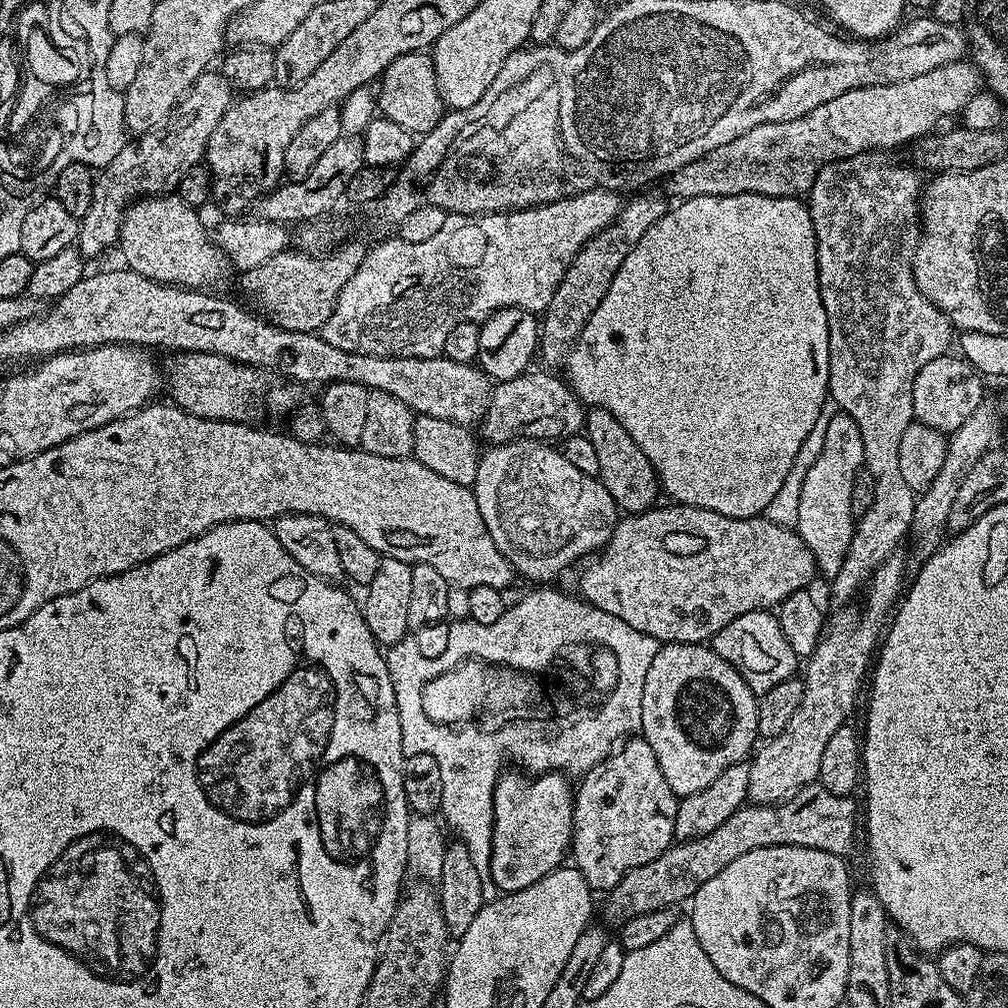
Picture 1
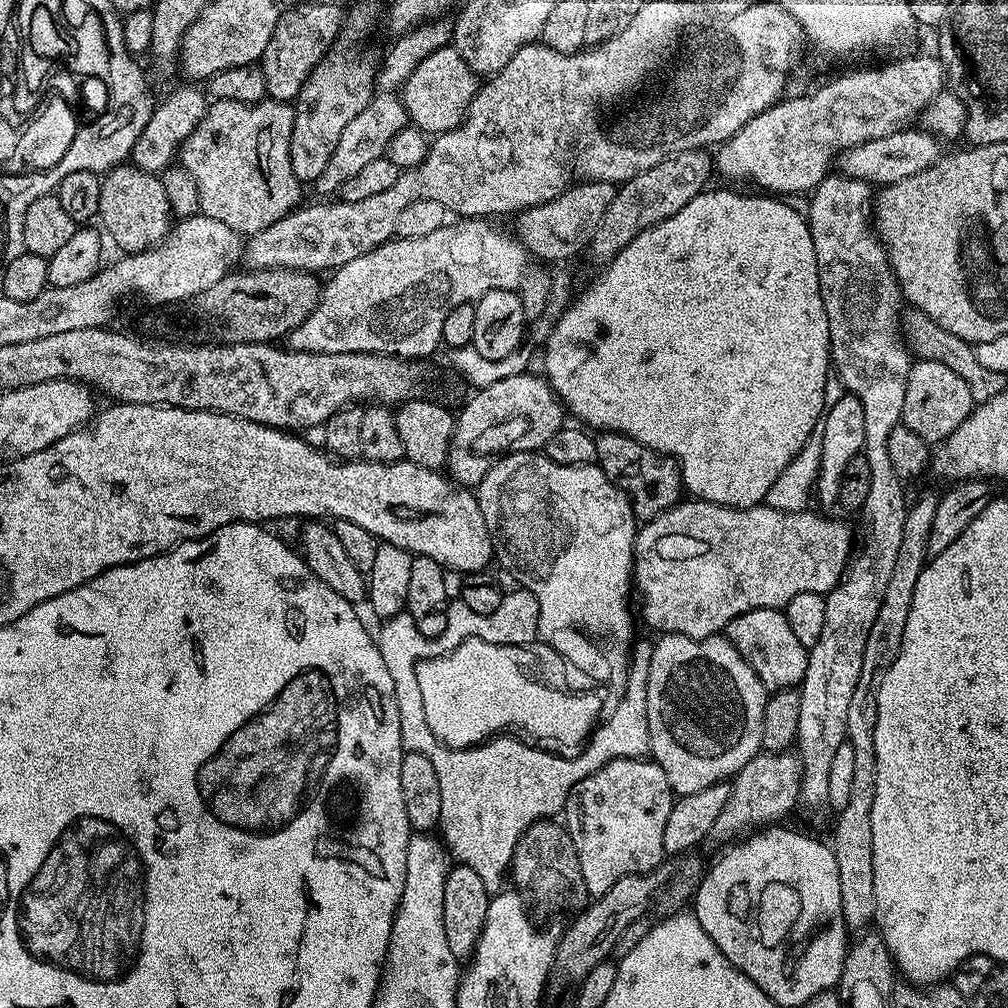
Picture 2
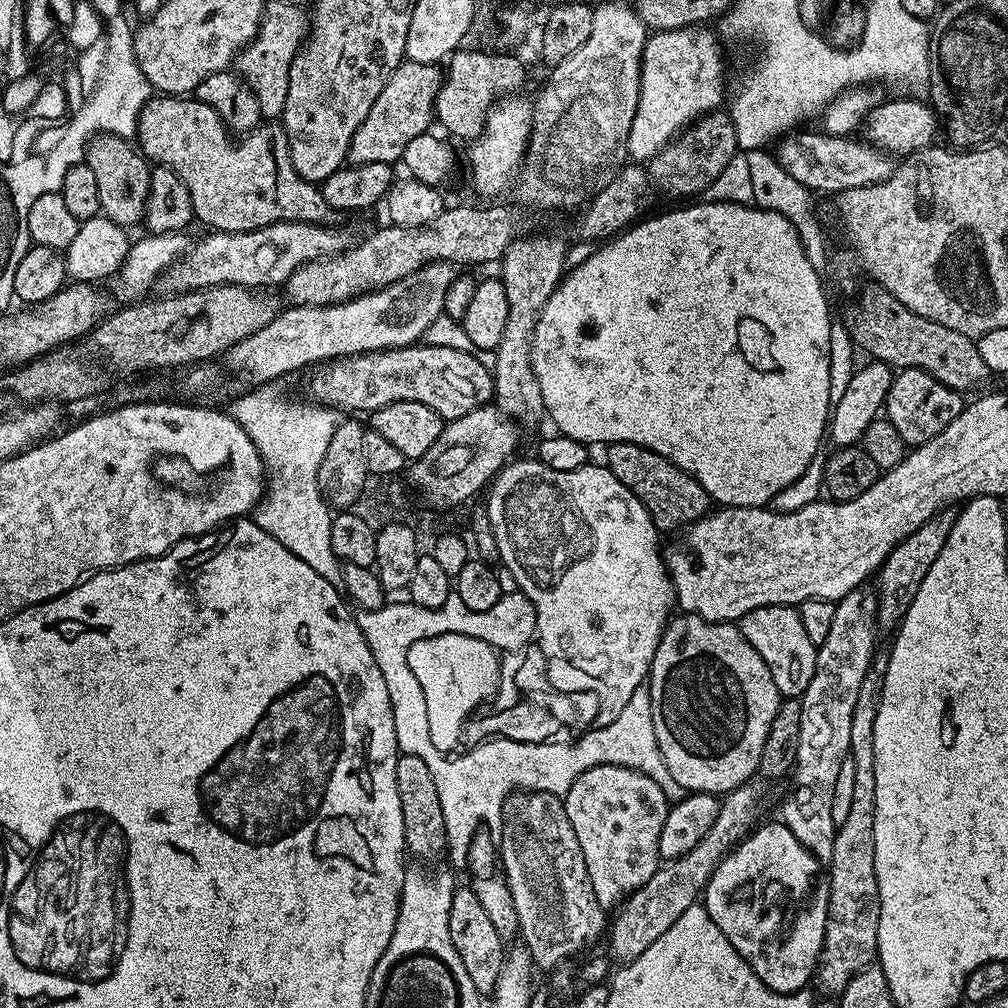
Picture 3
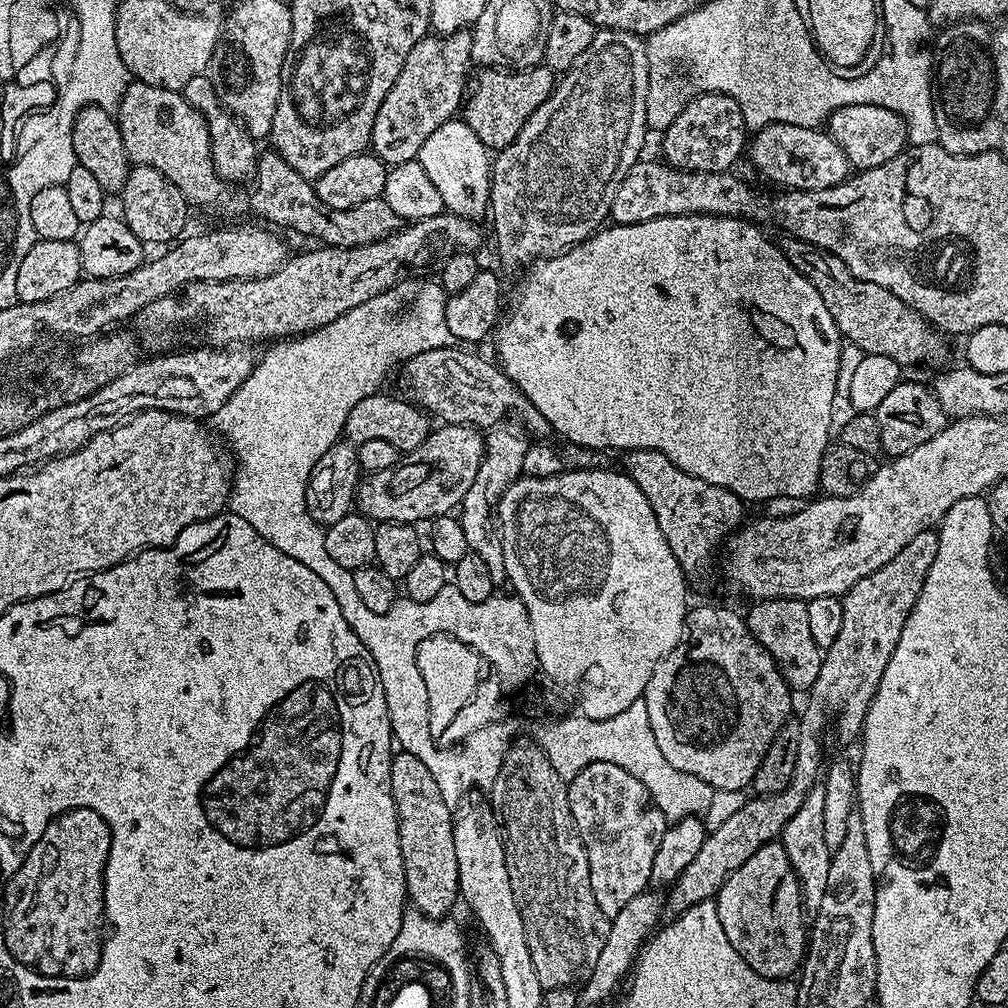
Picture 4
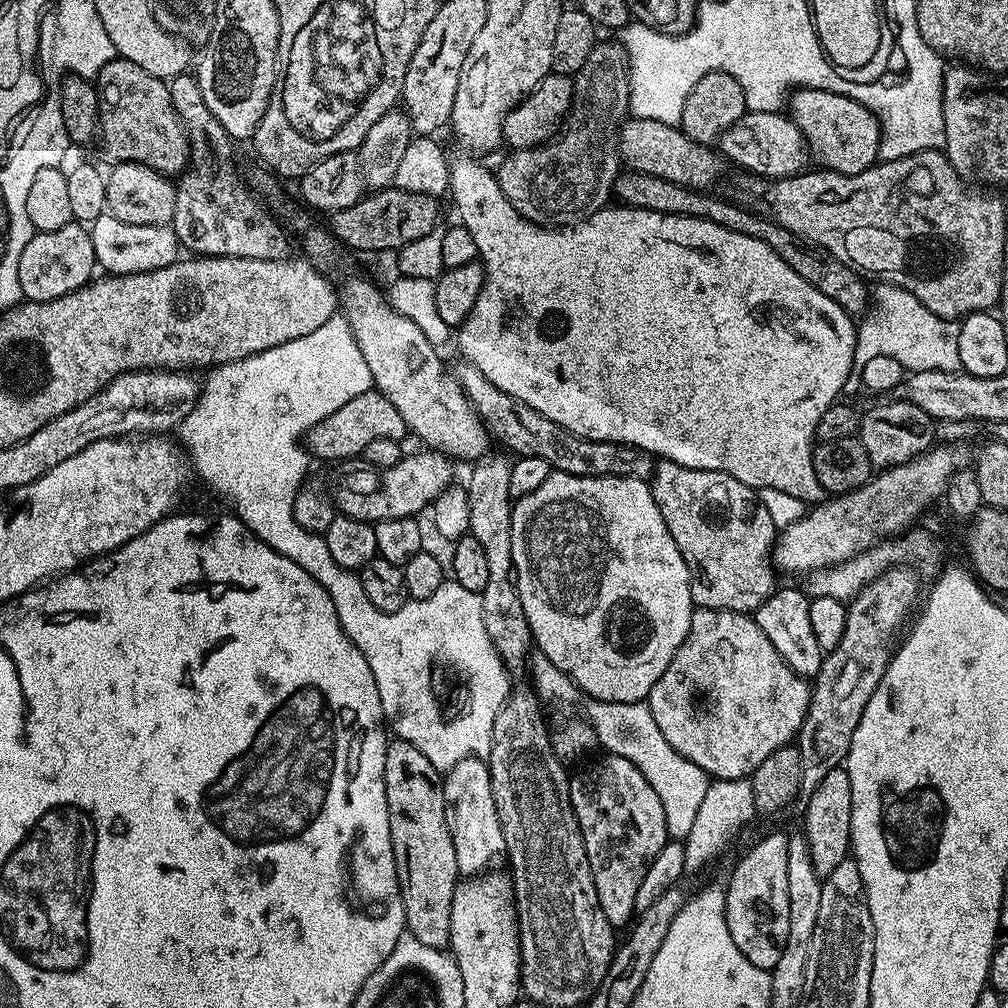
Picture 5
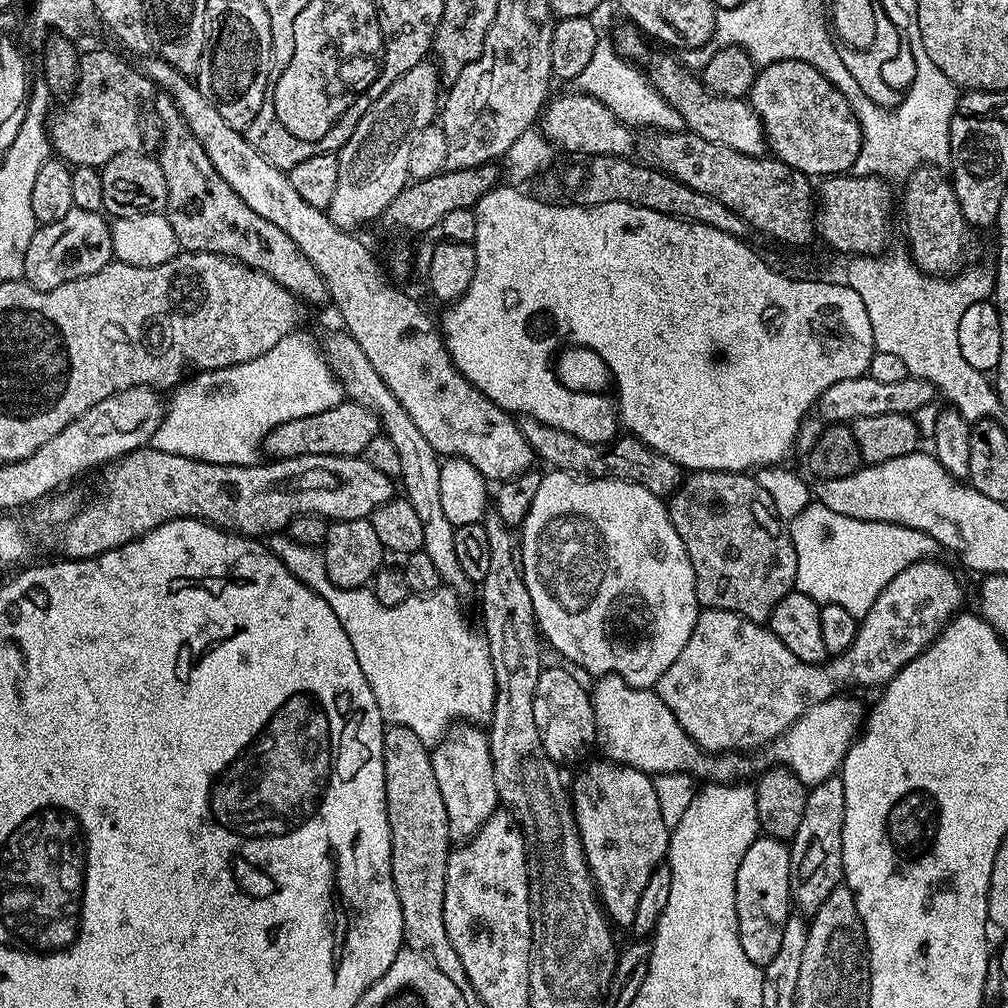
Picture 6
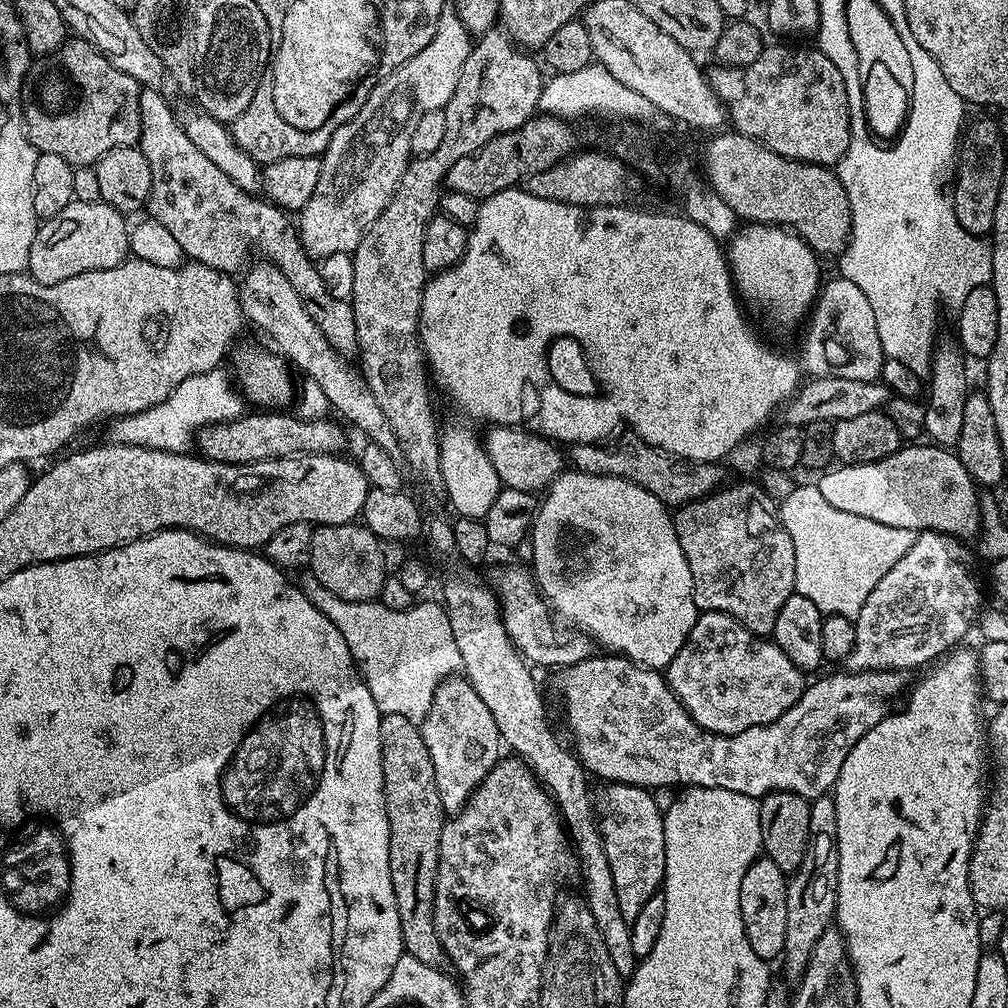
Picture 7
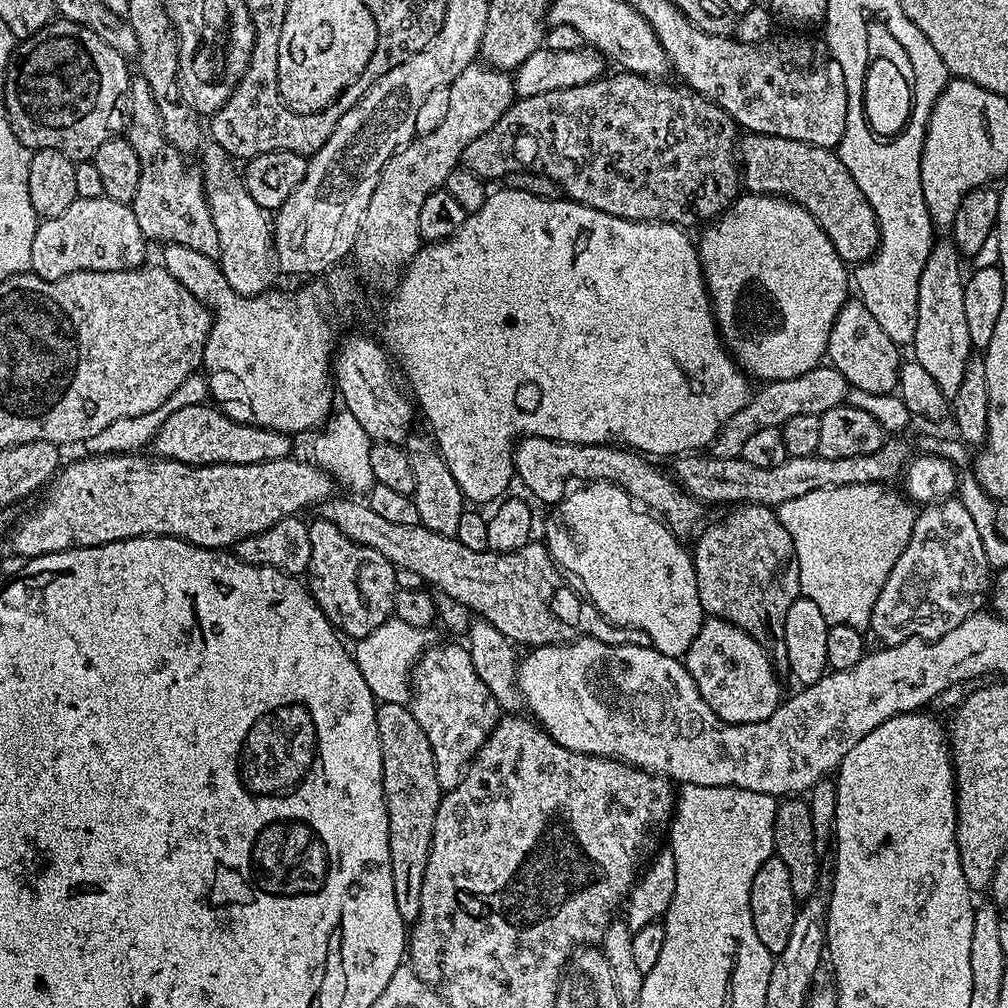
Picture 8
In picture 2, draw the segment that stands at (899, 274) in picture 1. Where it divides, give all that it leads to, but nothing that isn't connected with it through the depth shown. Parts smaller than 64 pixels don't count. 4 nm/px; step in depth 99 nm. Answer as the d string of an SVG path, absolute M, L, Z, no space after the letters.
M829 174L824 177L822 183L817 188L812 189L808 208L806 207L806 219L810 238L814 242L814 258L816 259L816 269L818 270L818 286L822 294L822 306L826 310L828 319L828 347L830 349L830 364L840 375L840 380L844 383L843 391L854 395L858 402L862 402L862 412L866 414L866 438L864 439L863 456L866 462L870 462L870 494L866 494L866 502L862 509L862 515L868 521L864 524L864 545L855 549L854 555L848 561L848 567L840 581L831 592L825 595L826 602L826 623L822 626L822 638L814 642L808 654L808 665L804 680L799 684L798 691L800 701L802 702L802 714L798 714L798 734L796 735L796 744L798 745L798 755L800 757L800 799L801 805L805 804L808 808L824 808L828 802L828 791L830 790L830 761L834 759L834 753L838 751L838 746L846 742L846 710L850 706L850 694L854 686L858 686L858 674L862 674L862 653L866 647L866 634L870 634L870 626L874 622L874 617L878 615L878 606L882 606L882 594L886 594L886 585L890 583L890 574L894 574L894 562L898 562L898 549L902 547L902 526L906 522L910 504L906 499L904 501L905 481L894 470L894 465L890 462L890 453L886 450L886 442L890 442L890 430L894 430L902 423L902 406L906 400L906 382L908 375L914 363L913 353L906 343L905 337L900 337L900 304L905 303L900 287L896 281L896 275L892 273L892 264L888 260L888 249L880 241L879 235L874 227L874 220L870 213L874 208L874 188L873 185L866 183L864 180L855 180L843 174Z

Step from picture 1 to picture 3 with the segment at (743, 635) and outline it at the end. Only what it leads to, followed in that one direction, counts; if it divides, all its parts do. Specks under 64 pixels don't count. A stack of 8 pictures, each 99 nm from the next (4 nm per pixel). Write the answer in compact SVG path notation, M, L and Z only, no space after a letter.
M791 604L762 606L758 610L750 610L750 614L738 621L738 627L746 642L750 642L750 646L758 650L762 662L766 662L766 670L770 670L770 678L774 678L774 686L778 686L781 697L803 696L806 686L810 686L810 678L814 678L818 645L810 642L806 635L799 611Z

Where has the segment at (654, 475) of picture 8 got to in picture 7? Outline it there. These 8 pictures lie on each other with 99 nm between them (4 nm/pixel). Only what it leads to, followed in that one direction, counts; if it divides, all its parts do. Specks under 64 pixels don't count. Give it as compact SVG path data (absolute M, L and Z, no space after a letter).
M498 424L489 427L487 431L488 433L483 433L482 443L490 458L490 466L494 466L501 485L505 488L526 490L533 494L543 493L565 467L565 457L559 452L561 449L538 432L529 432L510 424Z

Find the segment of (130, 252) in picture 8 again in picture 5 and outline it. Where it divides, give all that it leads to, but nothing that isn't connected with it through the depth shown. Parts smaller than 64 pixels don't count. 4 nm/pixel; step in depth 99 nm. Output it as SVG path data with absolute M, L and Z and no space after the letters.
M73 222L62 226L62 230L36 232L30 242L26 242L22 258L18 258L20 295L25 301L34 302L62 298L89 283L94 276L92 271L97 271L97 268L92 234L83 223Z

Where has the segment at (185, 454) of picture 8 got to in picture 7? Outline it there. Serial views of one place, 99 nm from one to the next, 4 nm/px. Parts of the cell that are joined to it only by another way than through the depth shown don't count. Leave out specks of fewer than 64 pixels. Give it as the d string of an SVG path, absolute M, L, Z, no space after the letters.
M288 410L252 411L237 420L201 428L194 437L199 455L223 464L253 464L263 460L281 460L287 456L309 456L315 452L336 454L344 450L344 432L329 418L291 416Z

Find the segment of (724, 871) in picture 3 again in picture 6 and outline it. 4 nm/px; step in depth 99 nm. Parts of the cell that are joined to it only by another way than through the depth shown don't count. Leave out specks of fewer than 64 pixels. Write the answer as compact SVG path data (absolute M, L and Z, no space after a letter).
M761 835L742 857L742 866L738 866L736 879L738 938L750 962L763 966L774 959L774 954L778 954L791 904L789 845L785 841L775 840L773 836Z

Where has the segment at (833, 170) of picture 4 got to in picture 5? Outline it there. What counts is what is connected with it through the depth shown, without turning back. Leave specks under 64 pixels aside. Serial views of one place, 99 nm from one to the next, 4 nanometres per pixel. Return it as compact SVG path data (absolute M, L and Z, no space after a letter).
M783 111L745 112L737 124L722 133L718 148L725 161L733 160L745 173L770 180L799 176L810 164L810 149L804 143L804 136Z

